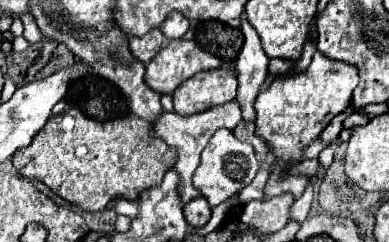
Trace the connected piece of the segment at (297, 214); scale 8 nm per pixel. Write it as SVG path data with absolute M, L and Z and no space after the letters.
M317 175L311 177L311 183L309 183L309 187L305 189L303 199L297 199L297 201L291 205L291 221L297 221L297 223L303 223L303 221L305 221L305 217L307 217L307 213L309 213L309 207L311 207L311 201L313 201L313 187L315 187L317 181L319 181Z

